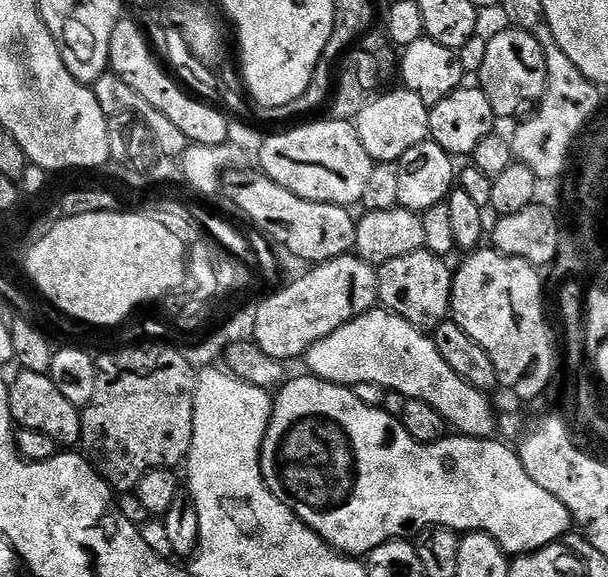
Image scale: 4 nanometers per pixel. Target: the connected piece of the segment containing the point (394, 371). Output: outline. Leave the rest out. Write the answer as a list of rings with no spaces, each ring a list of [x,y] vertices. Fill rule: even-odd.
[[[383,307],[372,309],[368,313],[361,313],[347,321],[342,327],[338,327],[333,333],[328,333],[321,341],[315,341],[309,347],[306,354],[306,362],[310,368],[311,376],[321,377],[323,381],[329,381],[335,385],[347,385],[354,387],[358,383],[378,383],[383,389],[398,391],[403,397],[422,399],[422,403],[430,403],[438,415],[442,415],[448,421],[449,426],[457,434],[466,437],[491,438],[498,429],[498,413],[492,410],[489,394],[470,387],[438,355],[438,347],[435,340],[425,330],[418,329],[406,319],[402,319],[396,313],[389,313]]]

